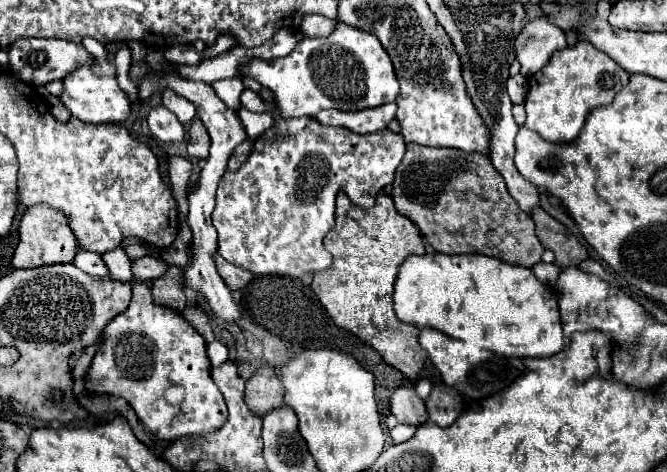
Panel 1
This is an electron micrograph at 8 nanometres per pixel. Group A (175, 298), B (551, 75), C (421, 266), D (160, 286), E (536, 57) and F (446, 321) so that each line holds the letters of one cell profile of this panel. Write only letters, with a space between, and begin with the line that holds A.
A D
B
C F
E

